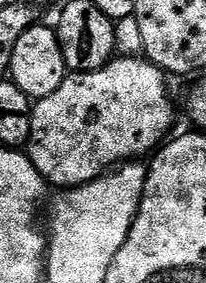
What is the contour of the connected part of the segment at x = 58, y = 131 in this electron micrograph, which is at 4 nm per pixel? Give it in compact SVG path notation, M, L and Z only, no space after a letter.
M118 56L111 60L107 66L102 66L98 70L84 72L83 74L71 73L64 80L64 84L60 84L60 88L56 88L56 92L52 92L52 96L44 96L33 103L30 112L32 132L28 143L28 153L32 164L42 173L42 177L51 187L73 188L83 186L85 182L96 181L111 168L117 167L123 162L141 159L143 157L141 154L148 153L147 155L149 155L151 152L157 151L167 141L168 135L171 133L169 130L174 126L174 106L170 103L169 92L166 91L166 80L168 78L164 71L142 56Z

